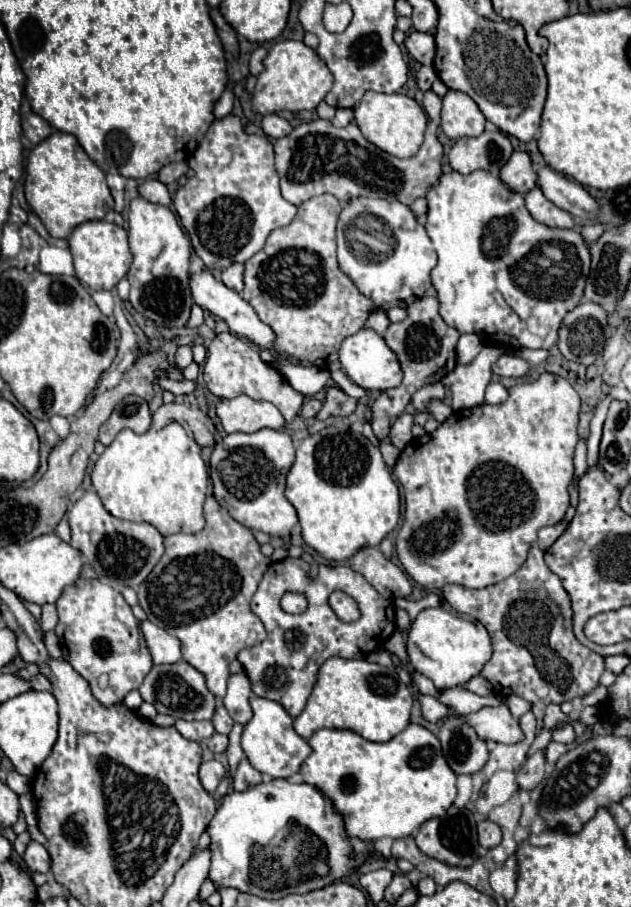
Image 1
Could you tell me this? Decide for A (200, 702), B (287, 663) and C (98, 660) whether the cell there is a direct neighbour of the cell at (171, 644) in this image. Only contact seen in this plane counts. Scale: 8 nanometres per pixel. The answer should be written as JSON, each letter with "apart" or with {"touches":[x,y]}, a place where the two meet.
{"A":{"touches":[168,663]},"B":"apart","C":{"touches":[145,643]}}

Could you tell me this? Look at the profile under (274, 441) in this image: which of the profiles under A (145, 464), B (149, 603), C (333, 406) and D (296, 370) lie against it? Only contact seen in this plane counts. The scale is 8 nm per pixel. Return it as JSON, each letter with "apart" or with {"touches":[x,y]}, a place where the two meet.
{"A":{"touches":[209,478]},"B":{"touches":[229,513]},"C":"apart","D":"apart"}

